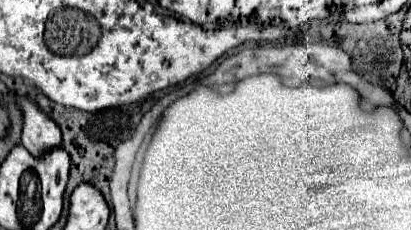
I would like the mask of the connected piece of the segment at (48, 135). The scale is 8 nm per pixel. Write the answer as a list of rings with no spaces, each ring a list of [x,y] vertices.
[[[18,99],[18,105],[24,113],[24,129],[22,129],[22,145],[34,155],[42,159],[42,155],[62,147],[62,135],[58,125],[42,115],[38,107],[28,99]]]

